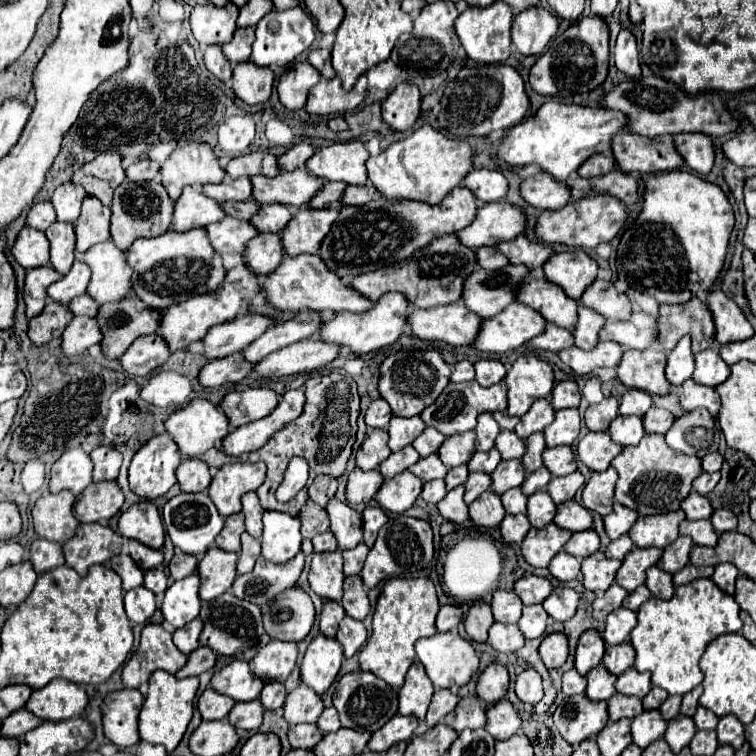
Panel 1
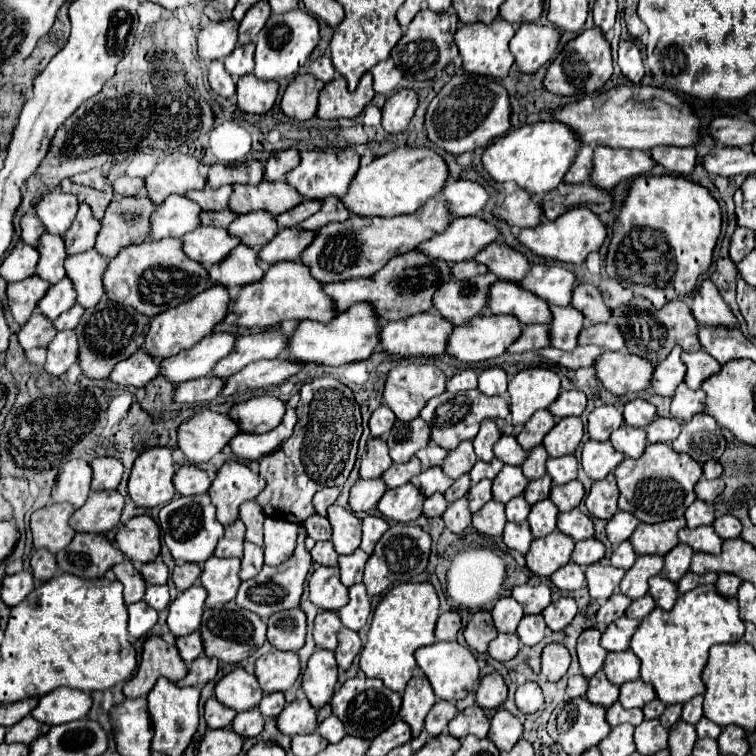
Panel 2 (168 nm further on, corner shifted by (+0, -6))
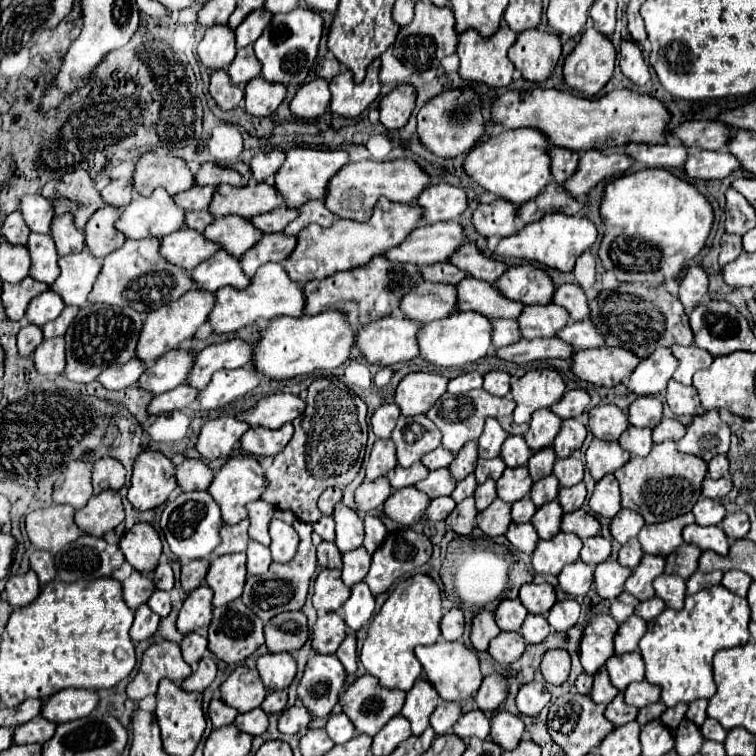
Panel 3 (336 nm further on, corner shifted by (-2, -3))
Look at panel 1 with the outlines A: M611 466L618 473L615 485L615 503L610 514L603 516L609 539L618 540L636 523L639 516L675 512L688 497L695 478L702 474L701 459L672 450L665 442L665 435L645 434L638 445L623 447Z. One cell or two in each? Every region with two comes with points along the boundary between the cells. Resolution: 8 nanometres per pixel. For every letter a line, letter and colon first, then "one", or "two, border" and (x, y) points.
A: two, border (615, 501), (617, 500), (623, 505), (630, 507), (639, 515)

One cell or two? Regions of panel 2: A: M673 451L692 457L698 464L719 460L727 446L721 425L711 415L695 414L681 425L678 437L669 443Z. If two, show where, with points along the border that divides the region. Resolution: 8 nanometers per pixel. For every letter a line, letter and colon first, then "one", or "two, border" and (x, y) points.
A: one

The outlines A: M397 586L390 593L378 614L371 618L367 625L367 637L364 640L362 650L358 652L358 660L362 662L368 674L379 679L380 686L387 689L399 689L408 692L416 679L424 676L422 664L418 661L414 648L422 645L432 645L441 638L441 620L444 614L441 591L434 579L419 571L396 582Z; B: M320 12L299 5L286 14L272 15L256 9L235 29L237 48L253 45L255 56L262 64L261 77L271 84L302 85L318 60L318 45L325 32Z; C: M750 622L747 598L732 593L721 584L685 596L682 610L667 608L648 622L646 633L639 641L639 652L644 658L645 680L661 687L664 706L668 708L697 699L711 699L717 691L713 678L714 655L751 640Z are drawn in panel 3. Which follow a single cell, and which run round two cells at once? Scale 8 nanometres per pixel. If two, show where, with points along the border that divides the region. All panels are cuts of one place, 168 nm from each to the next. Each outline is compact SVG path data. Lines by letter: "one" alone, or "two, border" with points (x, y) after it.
A: one
B: two, border (273, 16), (263, 30), (253, 44)
C: one

